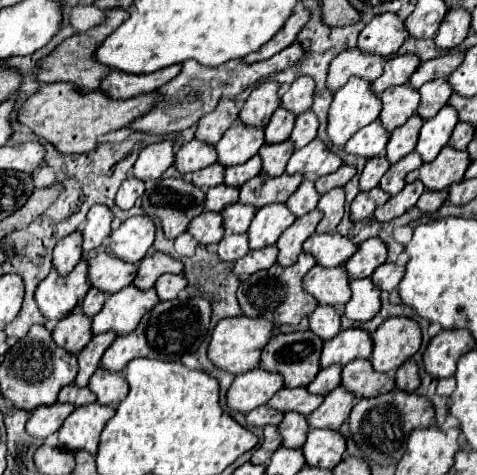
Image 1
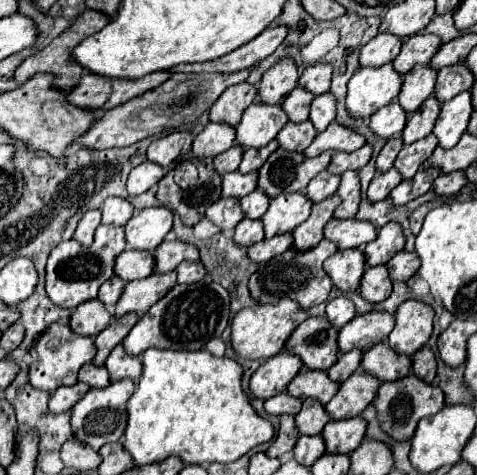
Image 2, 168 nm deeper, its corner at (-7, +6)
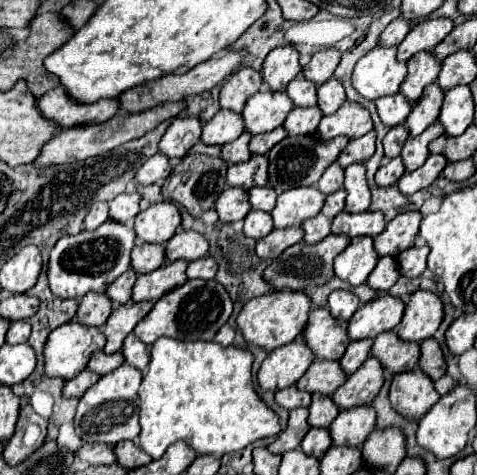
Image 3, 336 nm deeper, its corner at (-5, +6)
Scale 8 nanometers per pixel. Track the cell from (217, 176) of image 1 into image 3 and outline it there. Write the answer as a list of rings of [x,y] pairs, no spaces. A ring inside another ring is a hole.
[[[243,132],[235,142],[223,144],[223,148],[221,148],[221,158],[223,158],[227,164],[239,164],[239,162],[249,160],[249,158],[251,158],[251,154],[249,154],[249,150],[247,150],[249,140],[251,140],[249,132]]]

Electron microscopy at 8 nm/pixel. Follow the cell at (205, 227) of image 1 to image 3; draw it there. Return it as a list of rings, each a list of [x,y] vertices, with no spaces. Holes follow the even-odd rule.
[[[227,188],[215,202],[215,210],[219,214],[219,220],[229,224],[235,220],[243,220],[249,214],[249,200],[247,192],[243,188]]]

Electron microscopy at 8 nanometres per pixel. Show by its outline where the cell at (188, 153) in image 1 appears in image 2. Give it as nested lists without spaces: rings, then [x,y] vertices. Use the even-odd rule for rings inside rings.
[[[209,122],[193,140],[193,156],[217,156],[235,144],[235,128],[227,122]]]

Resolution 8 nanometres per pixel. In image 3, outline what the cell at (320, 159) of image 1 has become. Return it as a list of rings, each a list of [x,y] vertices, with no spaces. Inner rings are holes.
[[[345,102],[335,114],[325,116],[317,128],[319,140],[333,140],[335,136],[347,136],[349,140],[365,136],[373,130],[371,116],[365,108],[353,102]]]

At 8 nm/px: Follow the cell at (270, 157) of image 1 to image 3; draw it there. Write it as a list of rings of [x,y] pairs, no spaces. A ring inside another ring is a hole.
[[[317,106],[313,108],[293,108],[289,116],[285,118],[283,128],[287,130],[287,136],[311,136],[315,134],[319,122],[321,122],[321,110]]]

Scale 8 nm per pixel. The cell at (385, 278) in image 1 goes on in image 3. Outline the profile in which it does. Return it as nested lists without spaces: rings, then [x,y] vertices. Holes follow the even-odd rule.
[[[425,246],[407,248],[405,252],[401,252],[397,256],[399,272],[405,278],[421,278],[427,268],[427,254],[429,254],[429,248],[425,248]]]

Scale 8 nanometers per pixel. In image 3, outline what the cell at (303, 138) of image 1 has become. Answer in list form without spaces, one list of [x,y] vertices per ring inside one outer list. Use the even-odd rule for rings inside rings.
[[[331,78],[317,88],[317,106],[323,112],[323,116],[337,112],[343,102],[345,102],[345,90],[339,80]]]

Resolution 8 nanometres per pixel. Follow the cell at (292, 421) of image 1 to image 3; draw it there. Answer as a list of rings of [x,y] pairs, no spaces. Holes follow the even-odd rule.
[[[313,394],[311,406],[309,406],[309,426],[311,428],[327,428],[337,418],[339,408],[333,404],[329,396]]]

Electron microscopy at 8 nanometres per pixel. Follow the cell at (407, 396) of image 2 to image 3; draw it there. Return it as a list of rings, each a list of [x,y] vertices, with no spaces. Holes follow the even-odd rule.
[[[419,368],[395,374],[391,380],[391,406],[411,422],[421,420],[439,398],[441,396],[435,392],[433,382]]]

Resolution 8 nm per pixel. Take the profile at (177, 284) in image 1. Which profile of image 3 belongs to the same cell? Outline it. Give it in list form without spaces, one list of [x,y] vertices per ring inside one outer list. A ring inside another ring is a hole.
[[[211,256],[193,260],[193,262],[189,262],[189,266],[187,266],[187,278],[211,280],[211,278],[215,278],[215,272],[217,272],[217,262],[215,262]]]

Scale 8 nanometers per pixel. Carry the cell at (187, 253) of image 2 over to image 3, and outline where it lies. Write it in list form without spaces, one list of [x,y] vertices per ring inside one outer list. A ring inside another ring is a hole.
[[[179,230],[167,244],[165,244],[165,256],[167,262],[175,262],[175,260],[195,260],[195,258],[203,258],[207,256],[209,250],[209,242],[193,232],[193,230]]]

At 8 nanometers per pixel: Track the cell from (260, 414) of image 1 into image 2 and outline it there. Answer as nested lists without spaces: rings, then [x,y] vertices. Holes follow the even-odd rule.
[[[281,392],[281,394],[265,400],[265,410],[269,414],[277,414],[277,416],[281,416],[281,414],[299,414],[301,404],[303,404],[301,398],[293,398],[287,392]]]

